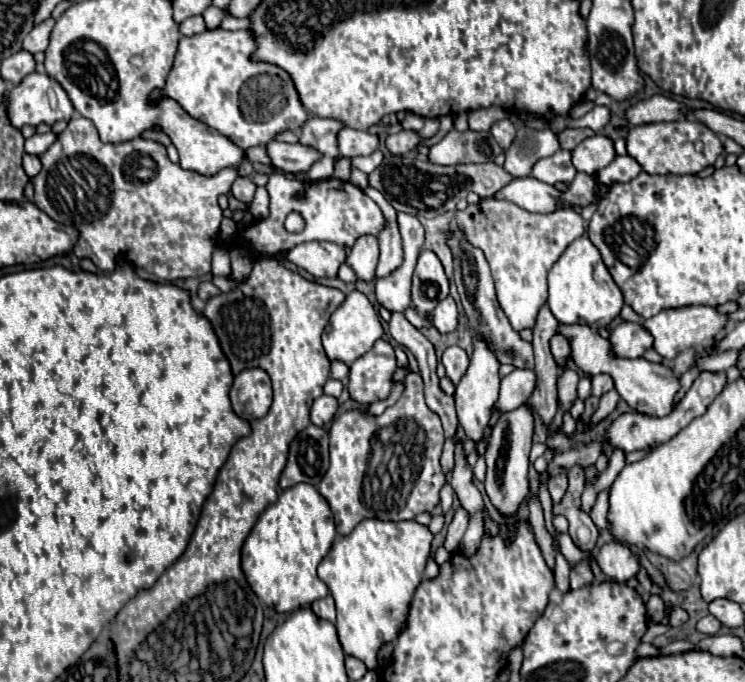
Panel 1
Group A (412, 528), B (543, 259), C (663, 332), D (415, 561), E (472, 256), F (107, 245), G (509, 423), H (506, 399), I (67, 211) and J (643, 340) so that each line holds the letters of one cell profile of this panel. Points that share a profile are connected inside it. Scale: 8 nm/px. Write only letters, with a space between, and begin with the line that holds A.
A D
B
C
E
F I
G
H
J

